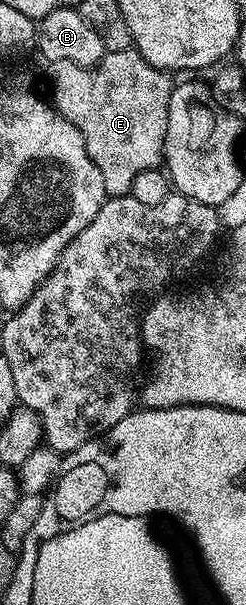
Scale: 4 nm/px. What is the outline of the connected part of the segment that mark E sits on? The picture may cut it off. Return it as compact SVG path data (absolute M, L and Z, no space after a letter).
M136 49L107 52L94 66L72 64L72 60L56 60L50 62L50 94L52 105L64 120L68 120L84 136L84 144L88 148L88 156L100 168L104 176L104 188L107 195L126 196L132 188L132 180L145 170L156 170L163 165L166 153L166 137L168 136L168 108L170 93L175 83L170 82L171 75L167 71L156 68L140 56Z

